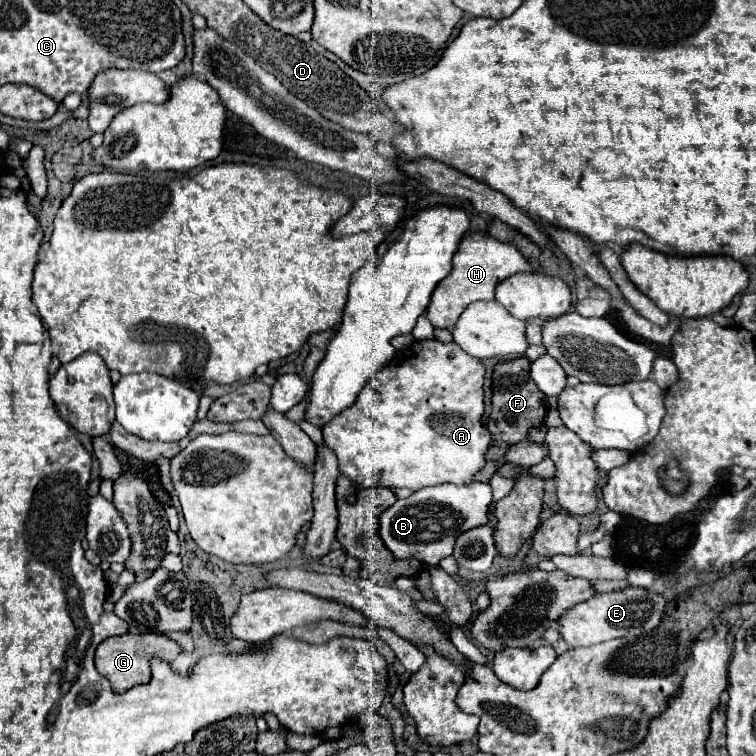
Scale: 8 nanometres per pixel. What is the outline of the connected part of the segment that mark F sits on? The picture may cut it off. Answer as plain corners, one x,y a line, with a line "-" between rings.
515,357
511,361
501,361
495,365
493,373
493,409
491,409
491,425
489,431
493,433
493,449
487,453
487,465
475,475
477,481
489,481
493,473
505,463
503,453
507,453
507,445
515,445
519,441
527,441
529,431
539,427
545,419
547,407
543,403
543,393
539,393
535,381
529,375
531,361
527,357

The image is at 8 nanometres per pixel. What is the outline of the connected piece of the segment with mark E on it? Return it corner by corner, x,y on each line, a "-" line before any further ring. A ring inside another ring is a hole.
627,587
595,595
593,599
567,609
567,613
563,613
563,617
559,617
557,623
559,623
559,635
569,647
577,645
589,647
603,641
611,641
615,637
631,639
641,633
649,633
659,625
663,613
665,613
665,599
661,595
653,593
647,587

